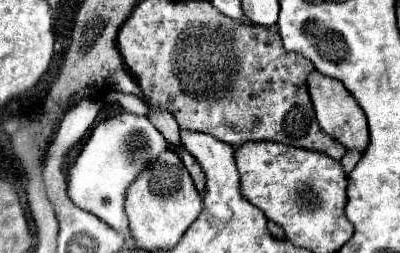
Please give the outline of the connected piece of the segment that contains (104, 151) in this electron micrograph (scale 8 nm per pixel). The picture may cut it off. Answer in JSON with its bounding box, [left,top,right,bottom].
[68,112,168,236]

